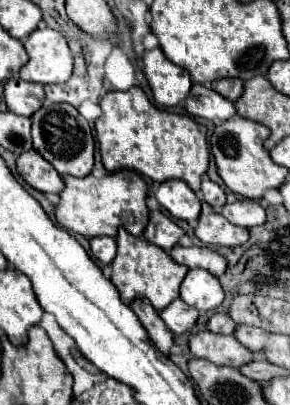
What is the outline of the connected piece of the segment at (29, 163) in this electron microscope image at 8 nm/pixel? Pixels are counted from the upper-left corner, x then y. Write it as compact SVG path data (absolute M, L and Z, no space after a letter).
M36 150L20 154L20 158L16 160L16 170L24 178L24 182L30 184L34 190L58 194L64 188L62 176L54 170L50 162L46 162L40 154L36 154Z

